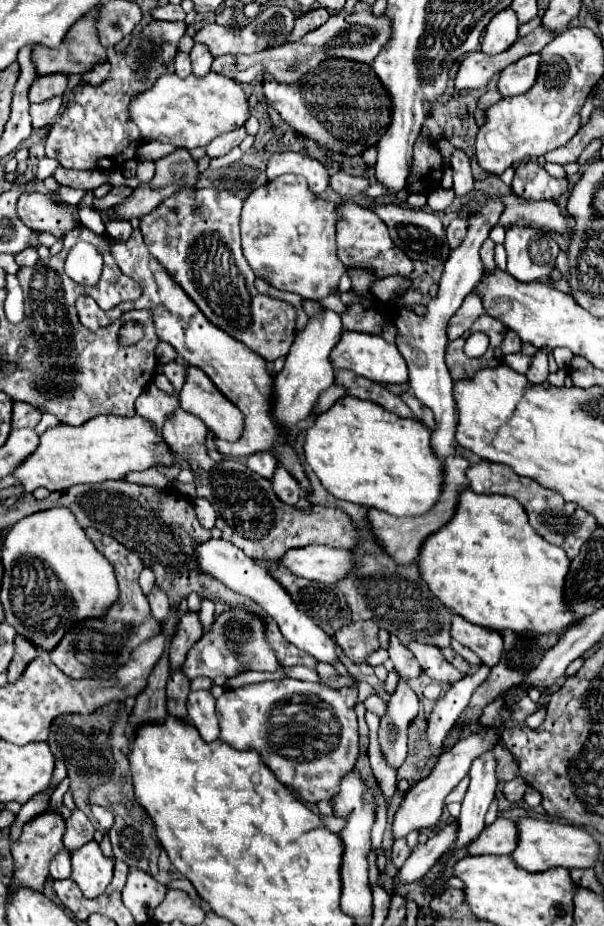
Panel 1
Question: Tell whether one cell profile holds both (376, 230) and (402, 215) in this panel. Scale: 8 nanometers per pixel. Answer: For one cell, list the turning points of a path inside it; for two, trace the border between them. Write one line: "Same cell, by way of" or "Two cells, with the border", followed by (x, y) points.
Two cells, with the border (369, 208), (385, 222), (395, 246), (403, 250), (413, 261)

